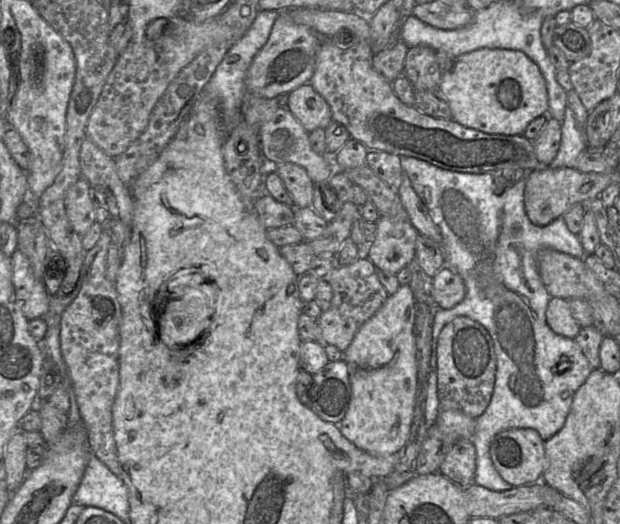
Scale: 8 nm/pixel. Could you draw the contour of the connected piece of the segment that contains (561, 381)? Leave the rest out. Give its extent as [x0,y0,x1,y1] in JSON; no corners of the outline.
[401,156,593,491]

